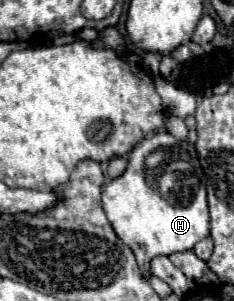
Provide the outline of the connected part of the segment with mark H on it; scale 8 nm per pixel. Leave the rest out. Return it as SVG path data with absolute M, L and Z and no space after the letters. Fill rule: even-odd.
M164 132L164 134L154 134L154 136L150 136L150 138L144 138L144 140L140 140L140 144L136 144L136 148L130 152L130 156L128 156L128 168L126 168L126 172L122 174L122 176L118 176L118 178L114 178L114 180L110 180L106 186L104 186L104 190L102 190L102 204L104 204L104 212L106 212L106 216L108 216L108 220L110 220L110 224L112 224L112 228L114 228L114 232L118 234L118 238L126 244L126 246L130 246L132 248L132 252L134 252L134 256L136 256L136 260L138 260L138 268L140 268L140 274L142 276L148 276L150 274L150 260L154 258L154 256L168 256L168 254L172 254L172 252L184 252L184 250L192 250L194 248L194 244L198 242L198 240L202 240L202 238L206 238L208 234L210 234L210 218L208 218L208 202L206 202L206 180L204 180L204 172L202 172L202 168L200 168L200 162L198 162L198 156L196 156L196 152L194 152L194 146L192 144L186 144L186 142L180 142L180 140L176 140L172 134L168 134L168 132ZM154 152L162 152L162 154L166 154L166 160L164 160L164 168L162 168L162 164L154 170L148 170L146 168L146 158L150 156L150 154L154 154ZM174 160L182 160L182 170L180 168L174 168ZM168 164L174 168L174 170L170 170L170 172L180 172L180 176L178 176L178 180L176 180L176 184L172 186L172 190L168 192L168 194L162 194L160 190L158 190L158 184L154 184L154 172L166 172L168 170Z

